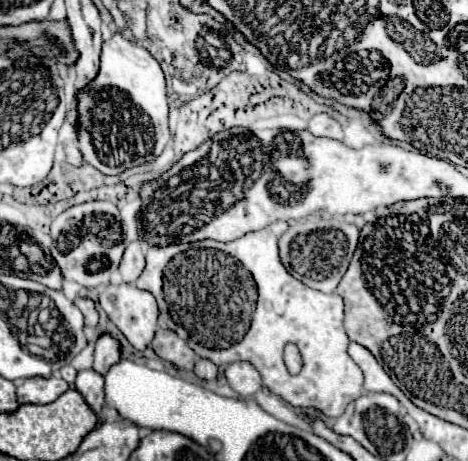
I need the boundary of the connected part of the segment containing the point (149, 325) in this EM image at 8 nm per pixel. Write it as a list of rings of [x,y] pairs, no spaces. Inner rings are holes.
[[[129,283],[109,285],[99,295],[99,305],[135,349],[143,351],[151,343],[157,331],[159,307],[149,291]]]

